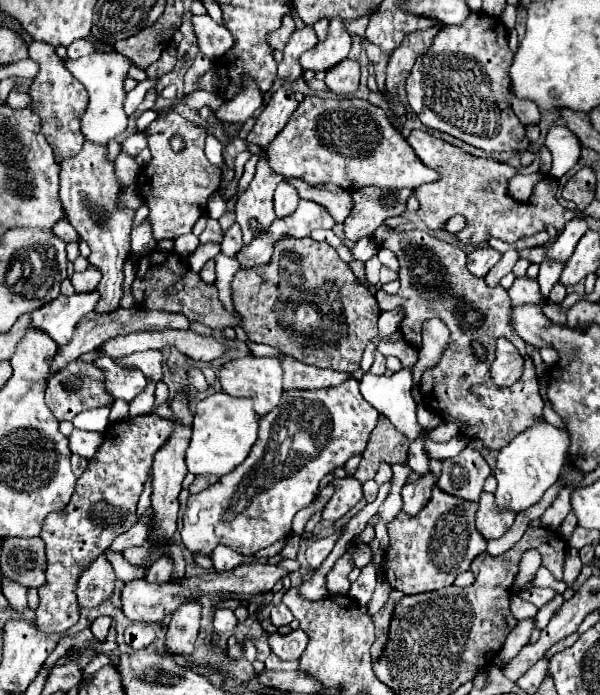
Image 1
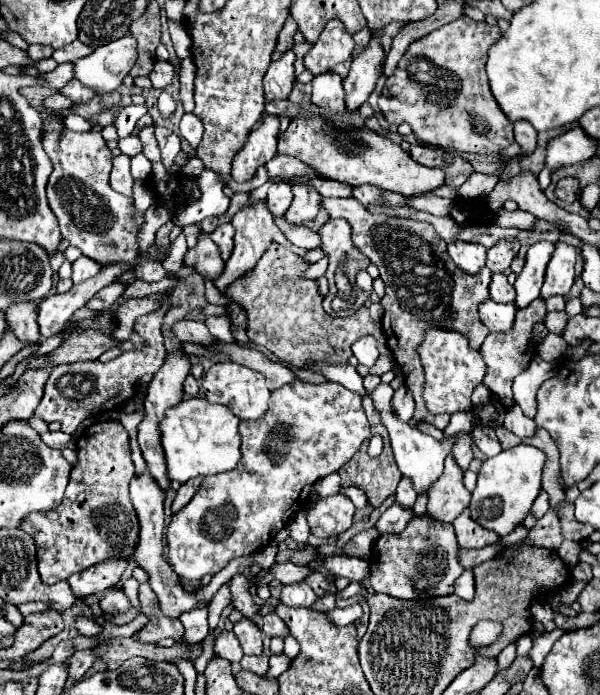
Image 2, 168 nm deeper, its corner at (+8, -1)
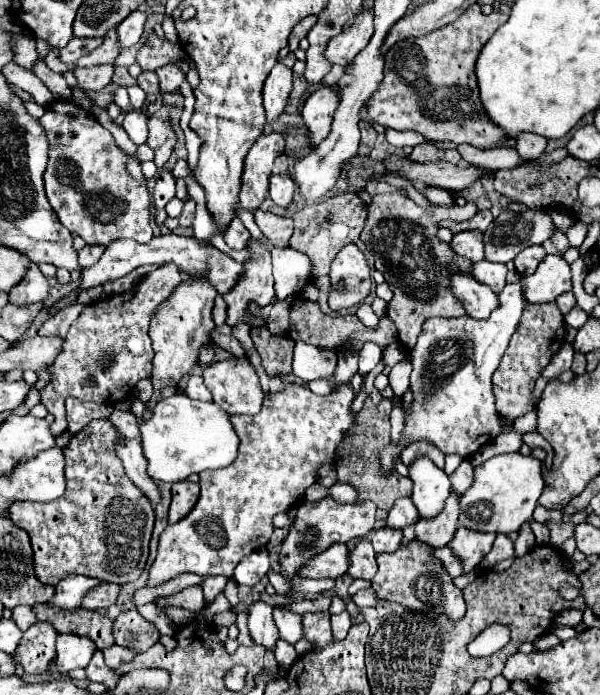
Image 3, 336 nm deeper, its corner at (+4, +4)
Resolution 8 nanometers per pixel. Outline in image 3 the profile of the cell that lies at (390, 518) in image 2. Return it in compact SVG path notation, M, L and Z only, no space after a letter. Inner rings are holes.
M380 528L376 530L372 536L368 536L368 540L374 546L376 554L384 554L384 552L396 552L402 540L402 532L388 532L388 528Z

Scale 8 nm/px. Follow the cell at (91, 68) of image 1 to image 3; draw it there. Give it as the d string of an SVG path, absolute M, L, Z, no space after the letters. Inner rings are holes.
M134 10L120 26L118 26L118 42L122 48L130 48L136 42L140 42L144 34L144 24L146 24L146 14L140 10Z

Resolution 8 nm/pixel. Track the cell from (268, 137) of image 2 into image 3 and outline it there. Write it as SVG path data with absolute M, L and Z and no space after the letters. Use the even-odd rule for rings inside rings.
M278 132L262 134L254 148L248 152L242 174L240 208L256 212L268 194L268 178L272 174L274 160L284 152L284 138Z

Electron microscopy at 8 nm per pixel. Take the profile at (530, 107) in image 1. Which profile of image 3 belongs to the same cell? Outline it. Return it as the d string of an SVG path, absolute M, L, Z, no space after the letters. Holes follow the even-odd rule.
M520 136L520 140L516 140L516 150L524 160L534 160L538 158L546 148L546 140L542 136Z

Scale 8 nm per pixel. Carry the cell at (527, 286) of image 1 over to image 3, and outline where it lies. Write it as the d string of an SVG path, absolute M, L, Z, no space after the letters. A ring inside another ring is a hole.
M482 260L472 266L472 274L476 276L476 280L488 284L492 288L492 292L496 292L496 294L506 284L506 266L504 264Z

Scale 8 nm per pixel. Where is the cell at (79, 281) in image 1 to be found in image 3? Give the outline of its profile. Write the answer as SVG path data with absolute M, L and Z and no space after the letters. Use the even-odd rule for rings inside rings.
M96 244L96 246L84 246L84 248L78 252L78 258L80 258L82 268L94 266L94 264L100 260L102 252L104 252L104 248L102 248L100 244Z

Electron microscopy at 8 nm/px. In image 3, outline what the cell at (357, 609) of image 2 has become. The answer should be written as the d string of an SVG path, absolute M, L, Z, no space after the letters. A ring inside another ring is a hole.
M346 610L338 616L332 616L332 636L334 636L334 640L344 640L350 626L352 624L350 624L350 616L348 616Z

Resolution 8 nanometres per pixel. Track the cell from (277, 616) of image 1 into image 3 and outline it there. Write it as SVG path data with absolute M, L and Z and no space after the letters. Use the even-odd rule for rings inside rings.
M274 608L274 622L280 630L280 638L296 644L298 640L304 638L304 630L302 630L302 616L294 614L286 608Z

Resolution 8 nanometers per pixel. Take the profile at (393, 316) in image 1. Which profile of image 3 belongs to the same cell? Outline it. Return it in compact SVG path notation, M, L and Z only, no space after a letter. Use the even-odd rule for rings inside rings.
M366 342L358 354L358 374L364 378L370 370L374 370L374 366L380 362L382 358L382 352L380 352L380 346L378 344L372 344L372 342Z

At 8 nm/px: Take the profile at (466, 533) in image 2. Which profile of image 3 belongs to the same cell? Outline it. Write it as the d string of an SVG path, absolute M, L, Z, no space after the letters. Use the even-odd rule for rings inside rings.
M460 526L456 530L456 534L452 538L452 544L448 544L448 546L454 552L454 556L462 562L464 574L474 570L482 562L482 558L490 552L494 538L496 538L494 534L488 536L484 532L472 532L464 526Z

